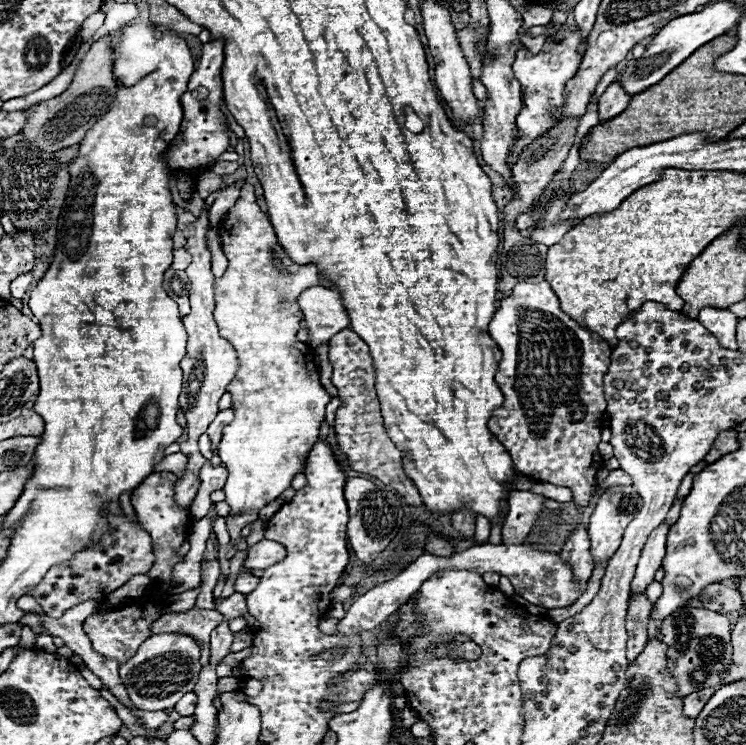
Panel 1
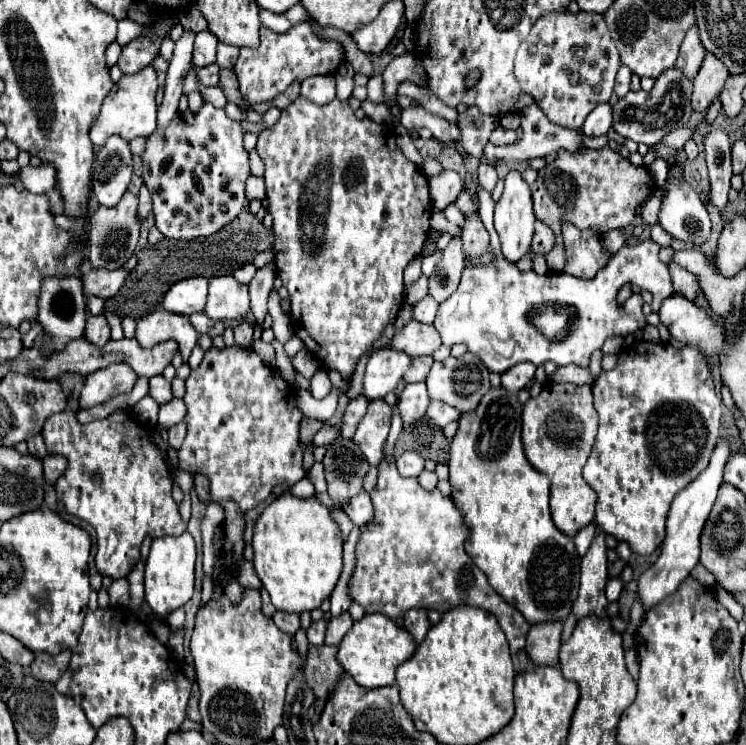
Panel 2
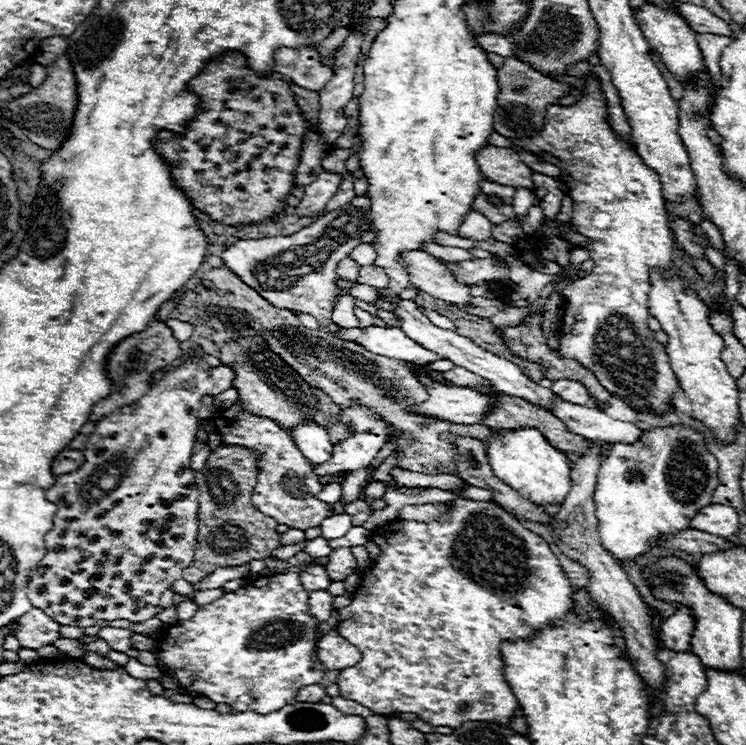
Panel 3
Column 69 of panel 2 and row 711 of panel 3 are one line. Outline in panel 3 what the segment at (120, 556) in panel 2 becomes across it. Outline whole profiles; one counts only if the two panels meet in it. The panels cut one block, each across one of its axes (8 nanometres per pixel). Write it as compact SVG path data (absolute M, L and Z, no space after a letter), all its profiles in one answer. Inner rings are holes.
M456 498L452 502L452 508L436 518L434 522L414 522L414 520L394 520L374 532L372 538L374 544L380 548L380 556L372 562L372 566L364 572L362 586L356 590L352 604L346 606L336 614L338 618L338 628L340 634L352 642L356 648L362 652L362 660L356 666L344 668L338 674L338 688L342 698L356 700L358 704L370 708L374 714L384 714L390 716L392 712L414 712L420 720L432 724L432 726L450 726L458 728L466 720L498 720L502 724L508 724L510 716L514 716L514 710L518 704L514 702L514 694L504 680L504 662L500 654L500 642L504 638L518 638L518 636L530 636L538 624L548 624L556 616L562 616L572 602L572 586L568 578L564 576L556 556L552 554L548 542L524 528L516 518L512 518L504 508L496 506L494 502L480 502L480 500L466 500L466 498Z

